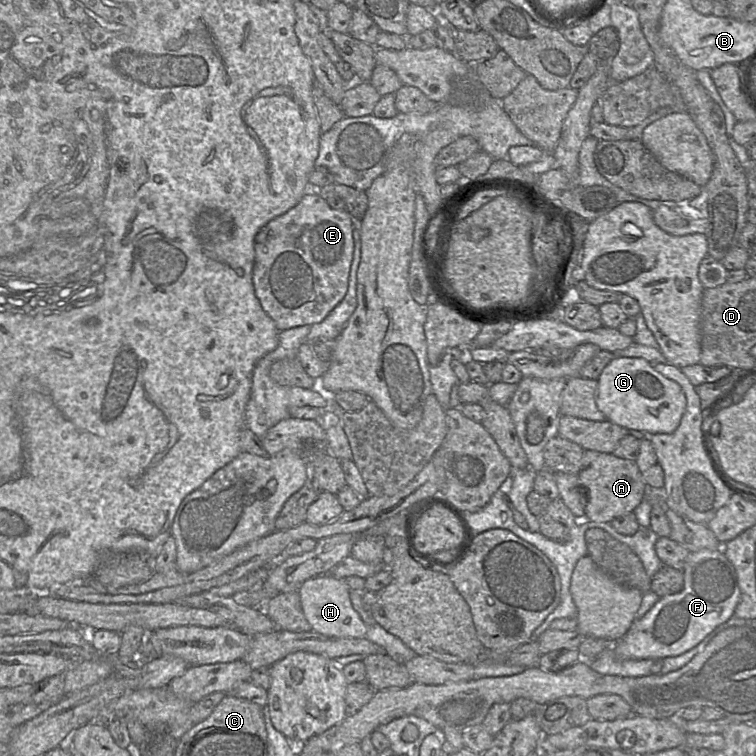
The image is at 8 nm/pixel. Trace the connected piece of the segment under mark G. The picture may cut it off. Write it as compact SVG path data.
M637 357L615 358L606 365L597 381L596 405L606 419L612 423L627 429L641 431L645 435L656 433L670 434L679 426L686 409L686 396L675 381L657 372L654 369L654 364L647 360Z

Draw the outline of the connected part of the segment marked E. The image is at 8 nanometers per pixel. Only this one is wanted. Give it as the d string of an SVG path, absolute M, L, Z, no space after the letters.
M310 187L296 206L269 221L255 236L255 263L252 274L255 295L260 301L263 310L271 317L280 332L293 327L319 323L343 300L347 293L354 253L354 219L347 210L336 210L331 208L326 199L318 195L318 193L319 190L314 190L314 188Z

